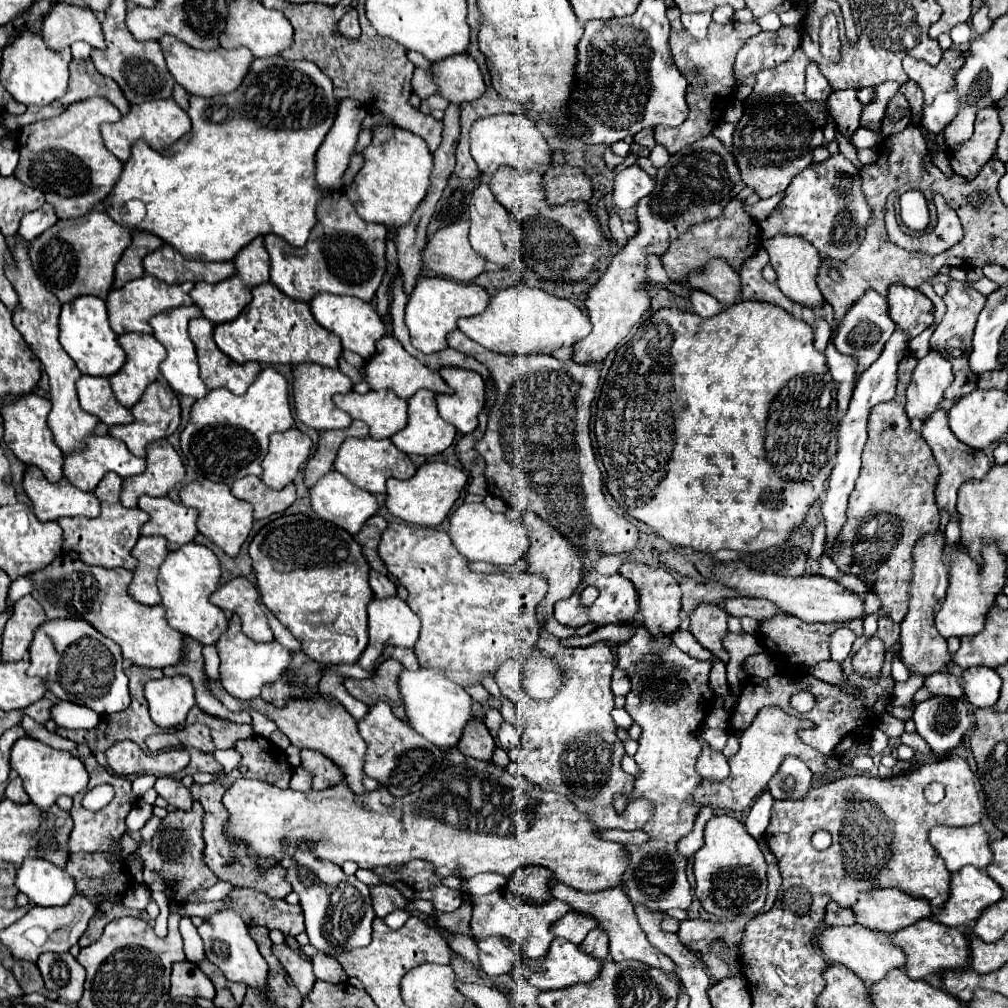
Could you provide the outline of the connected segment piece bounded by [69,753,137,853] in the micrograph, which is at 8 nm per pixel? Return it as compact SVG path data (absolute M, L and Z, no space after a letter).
M91 753L91 757L87 755L83 761L85 761L85 769L87 769L87 773L89 773L89 785L87 785L87 789L93 789L93 787L97 787L97 785L109 783L109 785L115 787L115 797L113 797L113 801L111 801L107 807L103 807L103 809L99 809L99 811L87 811L87 809L81 805L83 793L79 793L79 795L73 797L71 817L73 817L73 821L75 821L75 827L73 827L73 833L71 833L69 853L79 853L79 851L87 851L87 853L107 851L109 845L111 845L111 841L113 841L113 839L119 839L119 837L123 835L123 831L125 831L125 821L123 821L123 819L125 819L127 813L133 809L133 805L137 803L137 797L135 797L135 793L131 791L131 779L127 779L127 777L117 777L117 775L109 773L105 767L101 767L101 765L95 761L95 755L93 755L93 753Z

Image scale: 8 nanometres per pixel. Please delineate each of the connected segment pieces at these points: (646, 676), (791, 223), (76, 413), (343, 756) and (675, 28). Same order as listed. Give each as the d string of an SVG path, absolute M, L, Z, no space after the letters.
M637 625L633 629L633 637L629 641L623 641L617 645L619 669L625 669L631 677L631 683L633 683L633 689L627 695L625 711L641 727L641 737L637 741L639 749L635 753L635 761L637 761L641 773L635 777L635 787L633 787L629 799L627 799L627 795L617 793L613 807L615 807L615 811L625 811L629 801L637 799L637 797L643 797L649 803L653 803L653 815L641 827L641 831L645 831L649 835L649 841L645 845L627 845L625 847L629 853L629 869L623 873L623 885L627 887L627 895L633 905L645 905L649 911L667 913L669 909L675 909L675 907L687 909L691 905L689 881L685 877L687 857L677 853L675 843L693 829L695 817L699 813L699 807L689 803L689 795L691 795L691 791L695 791L695 787L699 785L699 779L701 779L701 775L697 775L697 771L695 771L695 761L701 753L701 745L695 739L695 733L701 727L701 723L705 721L707 711L715 703L715 695L709 687L709 671L711 671L709 661L697 661L697 659L685 655L683 651L679 651L675 645L671 645L665 651L651 653L649 643L651 643L649 631L643 625Z
M837 153L823 163L811 163L807 171L795 175L791 187L787 187L785 199L765 221L759 223L759 227L763 237L775 237L779 233L801 235L825 257L843 261L849 259L863 241L869 217L871 209L861 193L859 171L845 155Z
M17 241L15 249L11 251L11 257L13 257L15 265L7 265L5 275L13 283L17 295L19 295L19 305L13 309L13 325L23 335L23 339L27 341L31 351L41 361L45 373L49 375L49 385L51 385L49 397L53 403L53 409L49 413L49 429L55 435L55 443L61 447L63 453L73 453L73 451L83 449L83 439L87 435L91 435L91 431L95 429L95 425L99 421L95 421L95 415L87 415L79 407L75 383L77 383L81 371L75 367L75 361L65 353L65 349L59 343L59 313L61 313L59 299L55 299L55 295L39 281L33 265L31 265L29 249L27 249L25 241Z
M207 677L207 687L211 691L211 695L215 699L219 699L231 713L239 713L243 709L255 709L257 713L269 717L271 721L275 721L275 725L291 739L291 743L299 749L315 749L327 757L331 757L339 769L343 771L343 775L347 777L347 783L351 785L351 789L355 793L365 793L363 785L361 785L361 777L363 777L363 757L365 757L365 751L367 751L367 745L365 741L359 737L357 733L357 721L347 713L347 709L337 703L337 701L329 701L321 695L317 697L309 697L309 699L297 699L297 697L289 697L285 701L283 707L275 707L273 703L267 703L263 701L261 697L257 699L251 699L249 703L243 701L243 699L235 699L231 697L219 681Z
M671 7L667 11L667 17L671 21L669 45L671 45L675 65L681 69L681 73L687 79L687 95L685 97L687 97L687 105L689 105L689 117L683 125L679 125L675 129L655 129L655 143L667 147L669 153L677 153L679 149L709 135L713 131L713 127L721 121L721 113L725 109L725 103L729 99L733 99L733 93L737 89L737 81L733 77L735 55L749 37L759 33L759 25L755 21L753 23L731 21L725 25L711 21L711 25L707 29L707 37L693 39L685 31L685 27L681 25L679 15L681 15L681 11L677 7Z

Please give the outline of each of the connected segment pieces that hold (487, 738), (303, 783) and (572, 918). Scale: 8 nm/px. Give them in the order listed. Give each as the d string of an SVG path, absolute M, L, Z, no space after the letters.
M471 717L471 721L463 729L463 735L461 735L457 747L463 755L489 761L491 755L493 755L495 743L493 743L493 737L491 737L489 729L485 727L483 719Z
M302 765L293 769L289 788L297 791L308 791L311 789L312 776L303 769Z
M569 911L565 917L561 917L559 921L553 923L551 931L553 931L555 937L563 937L563 939L579 945L587 937L587 933L595 927L597 927L597 923L591 917Z

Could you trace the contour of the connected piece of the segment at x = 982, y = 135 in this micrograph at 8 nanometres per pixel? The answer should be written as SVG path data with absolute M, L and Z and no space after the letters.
M987 107L977 113L973 137L951 151L951 167L965 179L975 179L983 165L995 155L997 139L1001 135L1001 123L995 107Z

